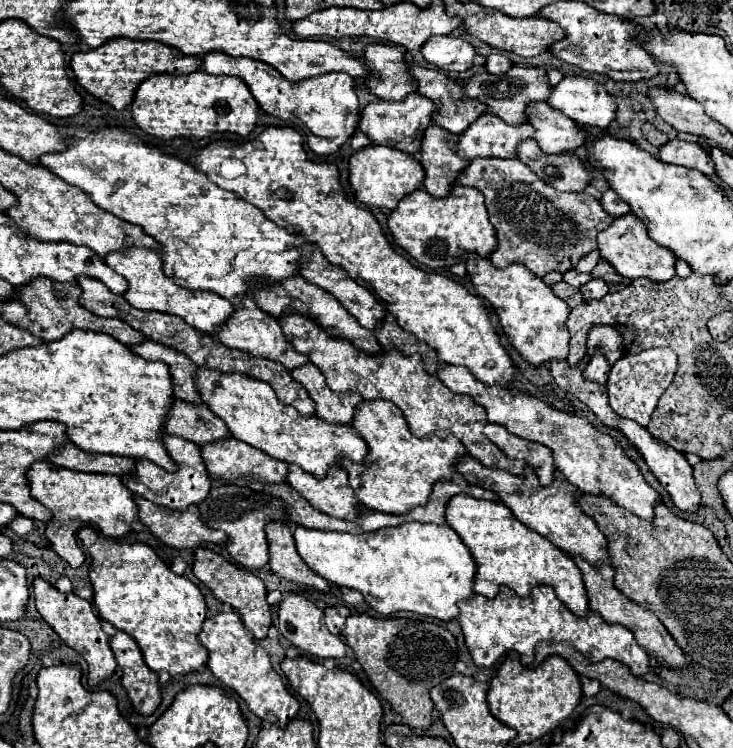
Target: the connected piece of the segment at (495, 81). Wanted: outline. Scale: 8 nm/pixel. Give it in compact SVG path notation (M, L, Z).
M512 66L506 74L488 74L488 72L478 72L474 74L466 84L464 84L464 94L468 98L476 98L482 104L488 106L488 112L496 114L502 118L506 124L520 124L526 122L524 118L524 106L528 102L536 100L546 100L548 98L548 78L544 68L522 68L522 66Z

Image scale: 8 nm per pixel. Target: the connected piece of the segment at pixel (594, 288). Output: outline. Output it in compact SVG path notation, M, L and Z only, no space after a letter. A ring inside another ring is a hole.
M592 278L590 282L586 282L584 286L580 286L580 294L586 298L586 300L590 300L590 298L602 298L604 294L608 292L608 284L604 282L604 280L600 280L600 278Z

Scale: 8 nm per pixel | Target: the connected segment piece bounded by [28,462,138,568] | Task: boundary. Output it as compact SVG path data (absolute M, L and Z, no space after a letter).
M36 462L28 472L28 480L32 496L52 510L46 538L52 542L56 554L72 568L80 568L86 558L78 542L78 530L82 526L96 526L102 534L108 534L110 538L124 538L132 532L132 524L138 520L138 506L132 492L124 486L122 478L110 474L78 472L56 466L52 462Z

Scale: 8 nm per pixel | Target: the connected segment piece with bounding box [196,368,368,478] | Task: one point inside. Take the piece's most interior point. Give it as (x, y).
(250, 409)

